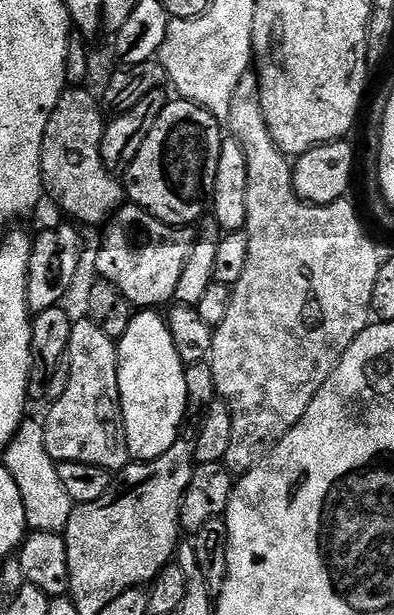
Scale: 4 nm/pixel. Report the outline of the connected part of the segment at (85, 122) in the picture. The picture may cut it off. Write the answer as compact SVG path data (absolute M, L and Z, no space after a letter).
M72 86L58 97L43 134L39 166L45 197L69 212L77 223L94 226L103 225L125 203L126 189L100 161L106 116L101 101L84 90Z

